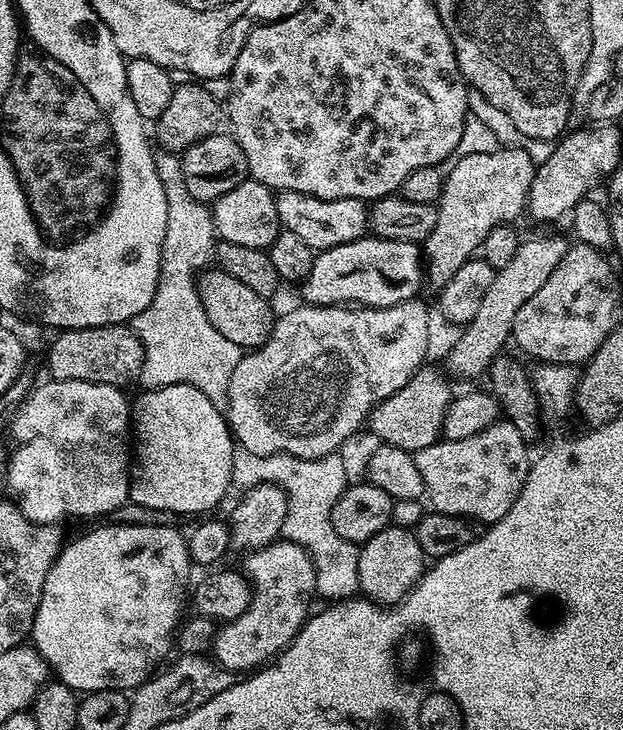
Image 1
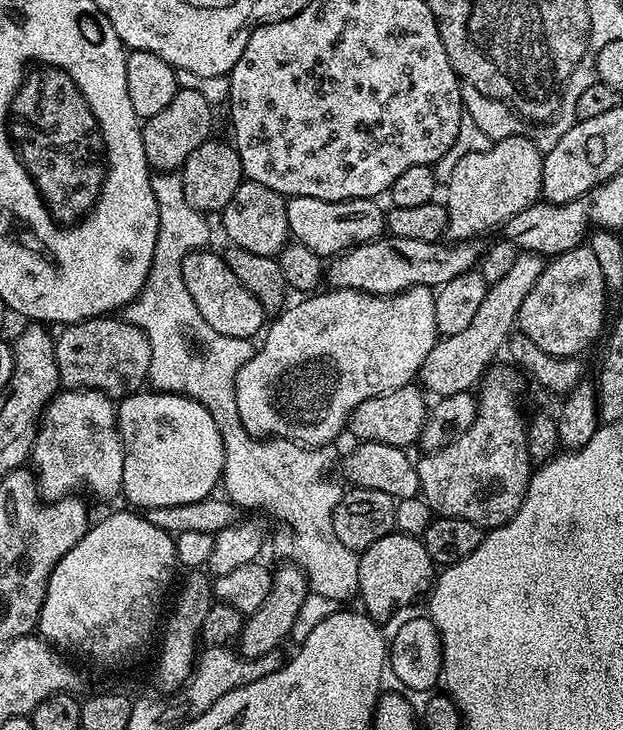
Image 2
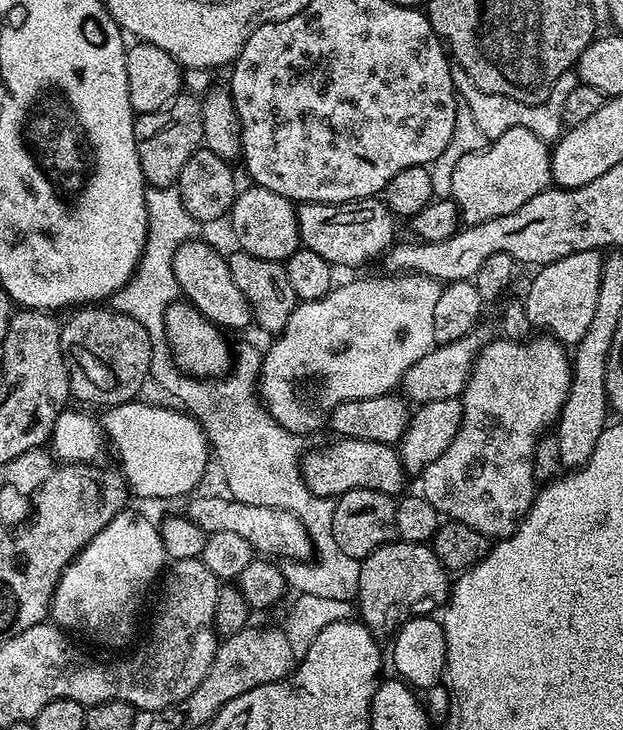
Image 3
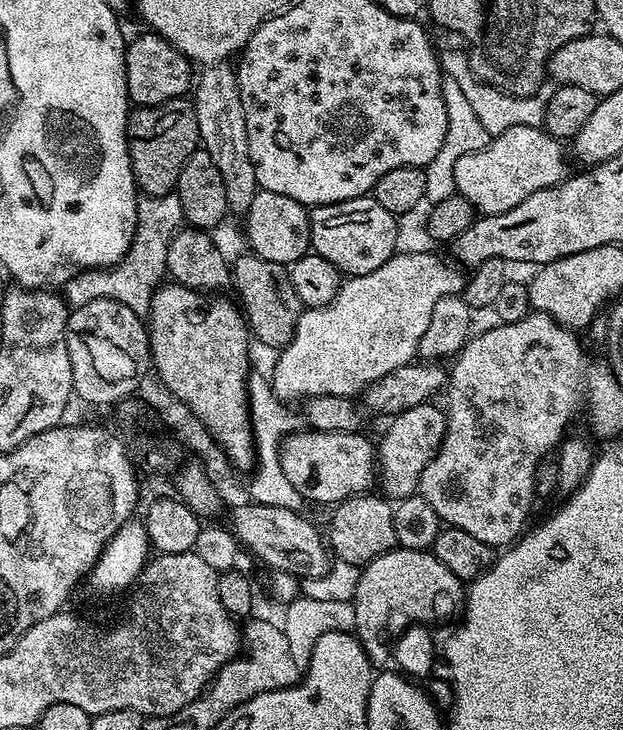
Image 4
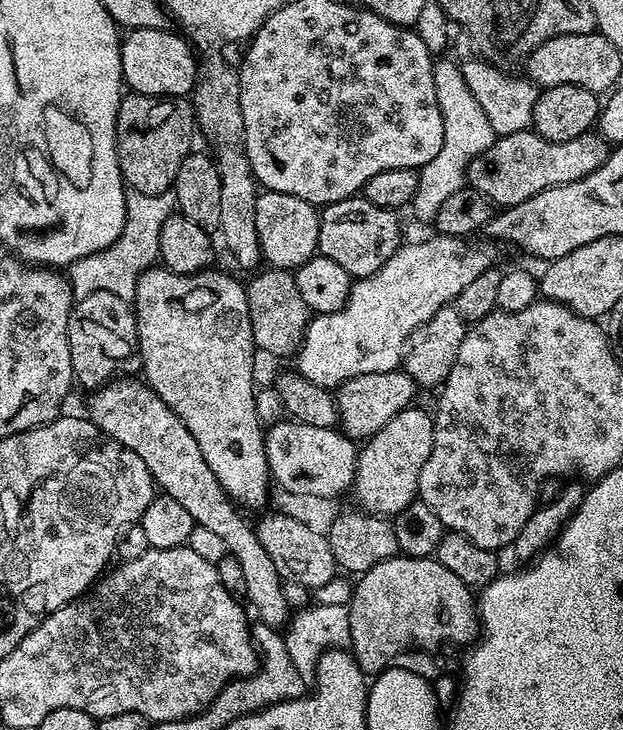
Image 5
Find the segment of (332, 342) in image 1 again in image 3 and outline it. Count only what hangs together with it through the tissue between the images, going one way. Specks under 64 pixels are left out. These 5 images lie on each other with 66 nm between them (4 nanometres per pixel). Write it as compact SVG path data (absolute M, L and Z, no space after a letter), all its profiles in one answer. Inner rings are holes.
M417 272L407 274L379 274L380 276L368 276L365 280L352 280L349 284L337 283L332 291L317 300L301 300L297 303L294 314L290 314L290 322L275 337L276 340L269 346L268 352L263 353L260 365L260 379L258 381L259 399L262 401L263 411L267 412L277 424L280 424L287 432L305 434L304 432L316 432L327 425L328 413L334 410L343 400L354 398L370 398L371 396L386 396L393 391L392 388L403 381L406 370L418 362L427 352L434 347L434 302L440 297L441 281L430 276L420 276Z

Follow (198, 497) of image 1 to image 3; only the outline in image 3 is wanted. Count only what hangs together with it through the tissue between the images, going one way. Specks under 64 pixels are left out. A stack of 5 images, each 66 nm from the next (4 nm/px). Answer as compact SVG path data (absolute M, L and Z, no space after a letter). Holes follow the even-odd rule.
M140 398L128 400L124 404L105 407L102 414L105 437L116 447L116 456L120 459L119 471L124 477L128 491L133 497L141 496L144 500L172 500L175 496L187 497L195 493L204 471L210 464L210 445L208 435L195 416L179 407L163 408L160 404L143 404ZM176 428L180 428L180 441L175 444ZM153 440L156 445L148 452L148 443ZM188 492L188 493L187 493Z

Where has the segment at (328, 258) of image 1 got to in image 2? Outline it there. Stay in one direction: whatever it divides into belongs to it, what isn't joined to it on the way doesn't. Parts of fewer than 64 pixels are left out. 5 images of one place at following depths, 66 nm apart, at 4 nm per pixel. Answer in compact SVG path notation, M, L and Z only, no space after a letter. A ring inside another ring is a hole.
M389 235L388 240L384 239L377 238L340 253L327 265L327 283L330 282L332 288L349 288L375 296L393 296L413 286L426 286L435 290L441 284L450 282L450 278L458 278L458 274L473 271L482 251L476 240L447 244L418 242L418 238L398 238L393 235Z

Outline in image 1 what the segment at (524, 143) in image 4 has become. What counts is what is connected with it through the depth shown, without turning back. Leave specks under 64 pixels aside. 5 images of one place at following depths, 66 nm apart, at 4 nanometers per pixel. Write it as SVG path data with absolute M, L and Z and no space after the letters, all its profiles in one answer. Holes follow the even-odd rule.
M501 146L490 154L470 154L470 158L462 158L454 170L446 173L444 194L436 210L438 222L422 245L426 280L429 285L433 284L433 289L443 288L451 276L458 274L458 266L479 253L480 243L496 224L512 224L520 215L525 215L536 165L523 147Z

